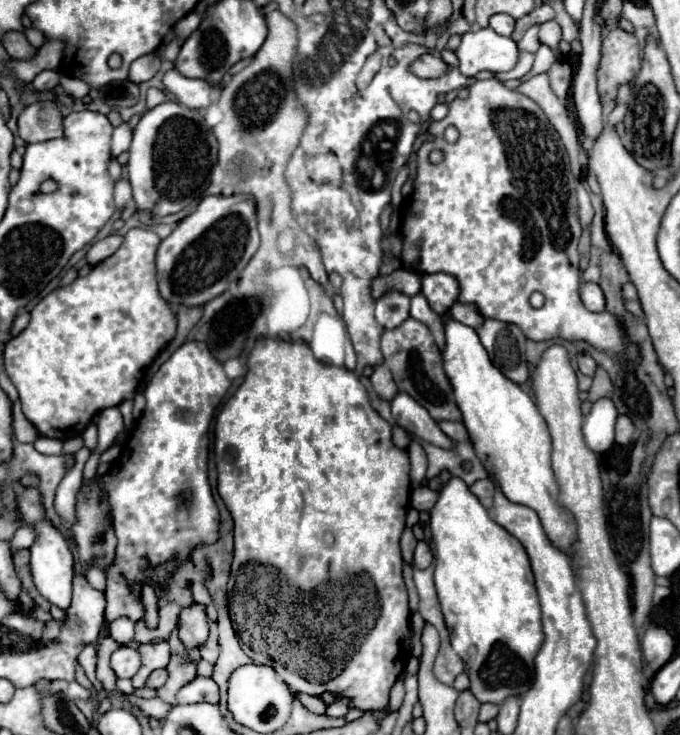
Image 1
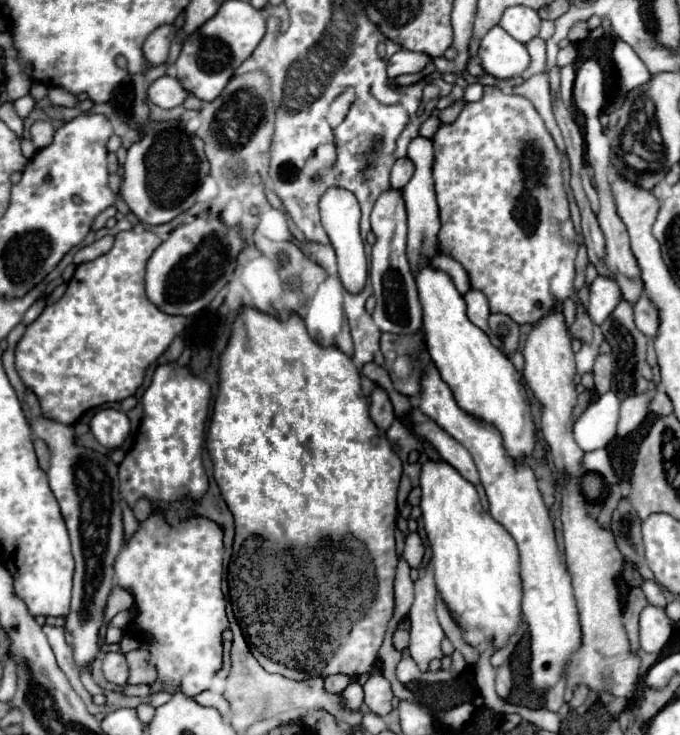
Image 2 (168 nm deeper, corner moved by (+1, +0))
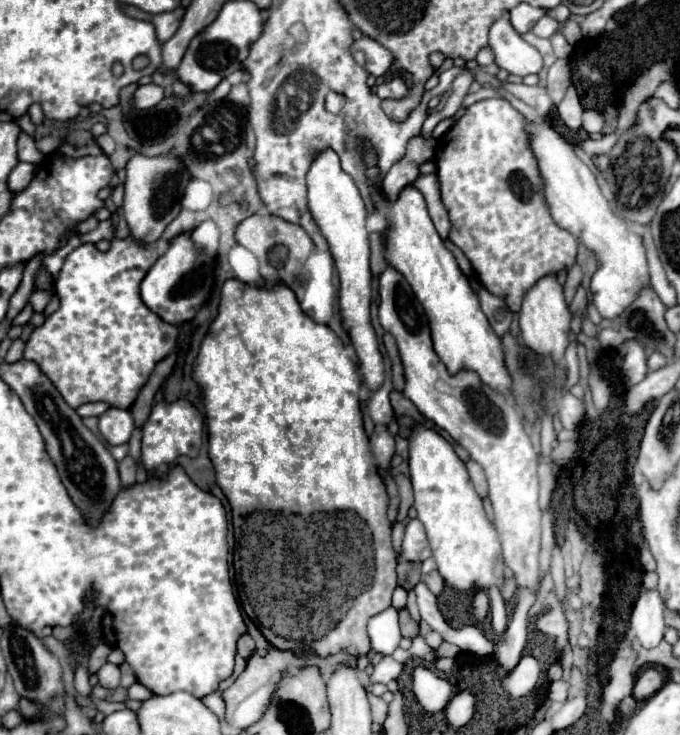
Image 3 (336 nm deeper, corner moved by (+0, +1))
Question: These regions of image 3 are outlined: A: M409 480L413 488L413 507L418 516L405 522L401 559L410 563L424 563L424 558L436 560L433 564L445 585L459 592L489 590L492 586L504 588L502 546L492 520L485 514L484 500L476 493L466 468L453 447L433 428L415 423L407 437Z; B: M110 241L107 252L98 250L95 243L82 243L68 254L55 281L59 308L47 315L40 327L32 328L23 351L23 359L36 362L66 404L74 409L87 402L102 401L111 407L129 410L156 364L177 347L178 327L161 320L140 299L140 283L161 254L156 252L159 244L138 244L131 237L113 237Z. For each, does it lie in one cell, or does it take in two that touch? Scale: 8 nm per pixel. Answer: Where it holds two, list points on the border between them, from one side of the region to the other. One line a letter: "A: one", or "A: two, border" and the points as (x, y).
A: two, border (417, 517), (424, 528), (430, 555)
B: one

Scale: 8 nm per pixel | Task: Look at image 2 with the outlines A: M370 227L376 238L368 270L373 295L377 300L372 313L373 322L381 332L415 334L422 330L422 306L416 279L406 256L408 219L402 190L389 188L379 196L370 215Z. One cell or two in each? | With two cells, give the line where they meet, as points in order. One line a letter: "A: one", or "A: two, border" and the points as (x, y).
A: one

